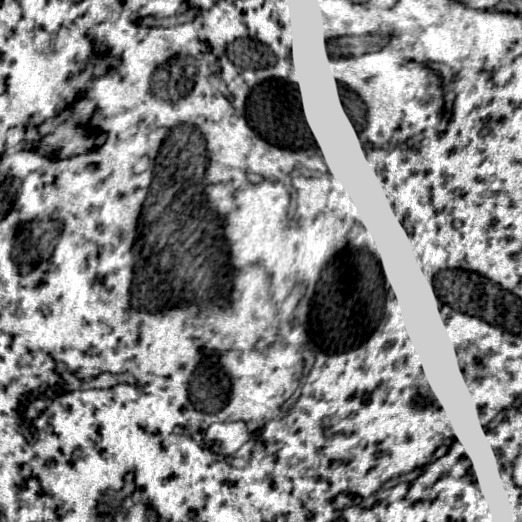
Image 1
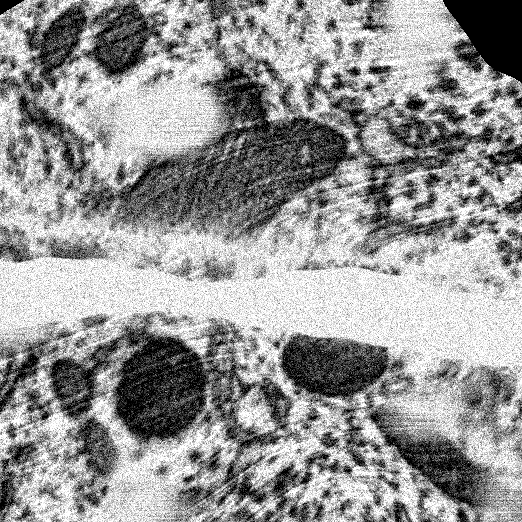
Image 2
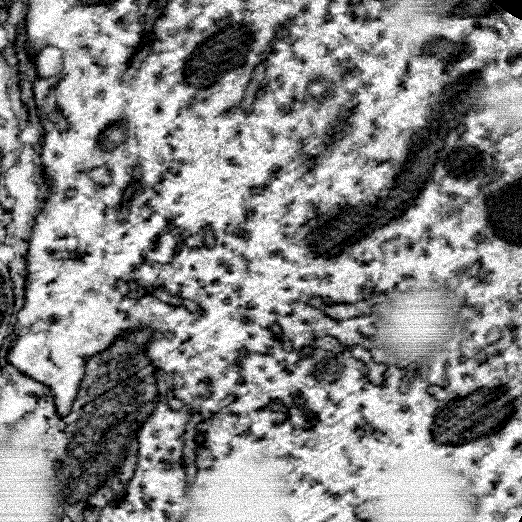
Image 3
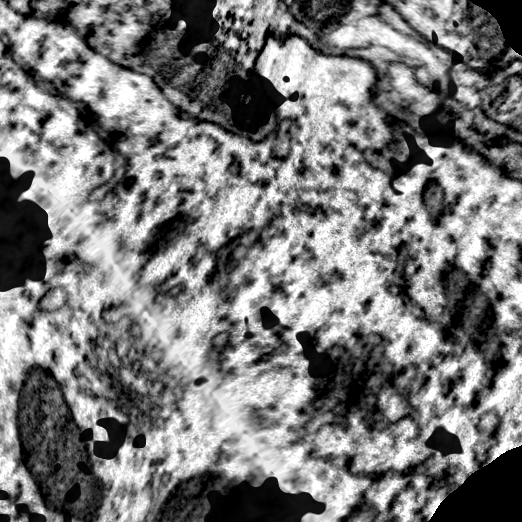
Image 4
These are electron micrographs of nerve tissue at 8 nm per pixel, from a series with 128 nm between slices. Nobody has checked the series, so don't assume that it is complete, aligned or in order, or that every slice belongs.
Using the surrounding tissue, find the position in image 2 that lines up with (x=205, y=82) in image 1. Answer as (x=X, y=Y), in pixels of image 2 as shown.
(x=85, y=327)

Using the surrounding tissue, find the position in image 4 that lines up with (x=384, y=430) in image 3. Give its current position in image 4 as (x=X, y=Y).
(x=58, y=297)

